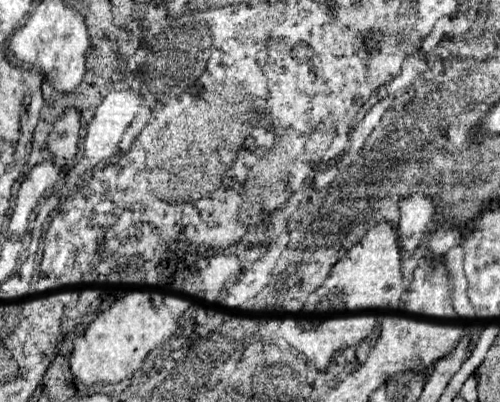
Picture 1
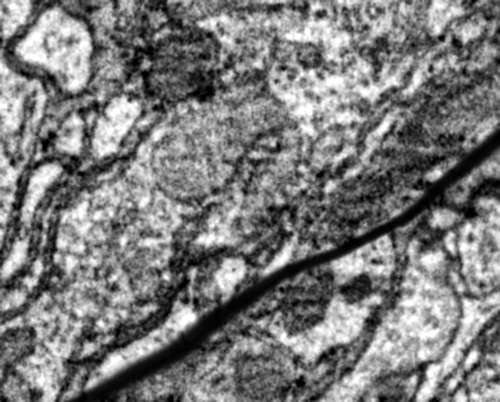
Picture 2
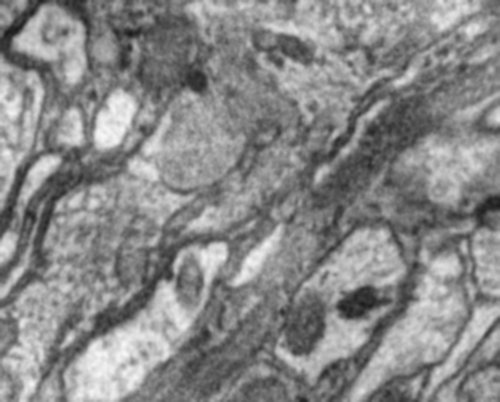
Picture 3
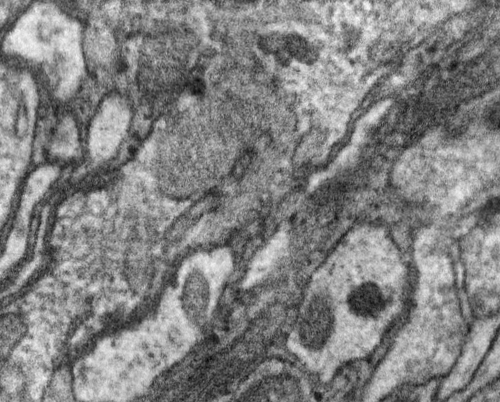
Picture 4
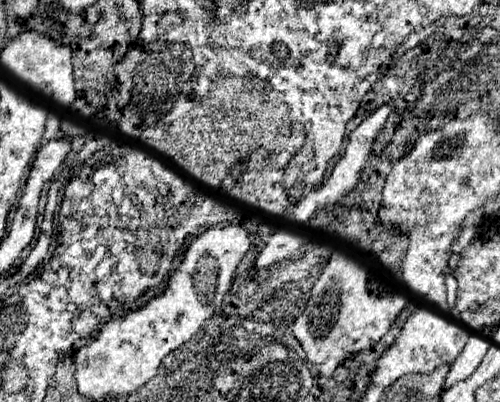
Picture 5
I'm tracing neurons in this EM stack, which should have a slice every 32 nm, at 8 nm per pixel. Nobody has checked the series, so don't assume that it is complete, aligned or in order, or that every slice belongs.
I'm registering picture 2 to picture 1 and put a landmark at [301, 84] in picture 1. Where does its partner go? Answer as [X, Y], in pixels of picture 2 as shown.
[310, 88]

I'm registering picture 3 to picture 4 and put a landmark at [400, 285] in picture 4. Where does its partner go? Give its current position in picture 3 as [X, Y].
[401, 283]

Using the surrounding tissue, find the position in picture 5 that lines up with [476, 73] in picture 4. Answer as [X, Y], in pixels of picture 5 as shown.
[475, 73]

